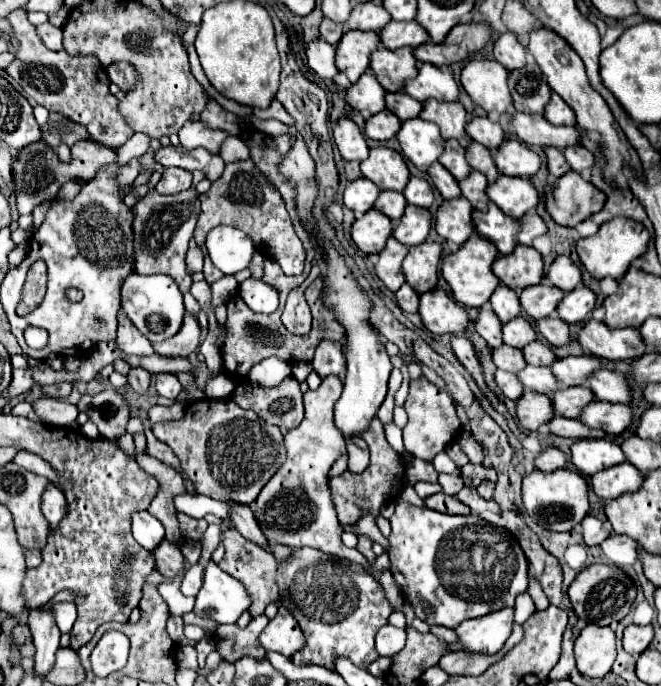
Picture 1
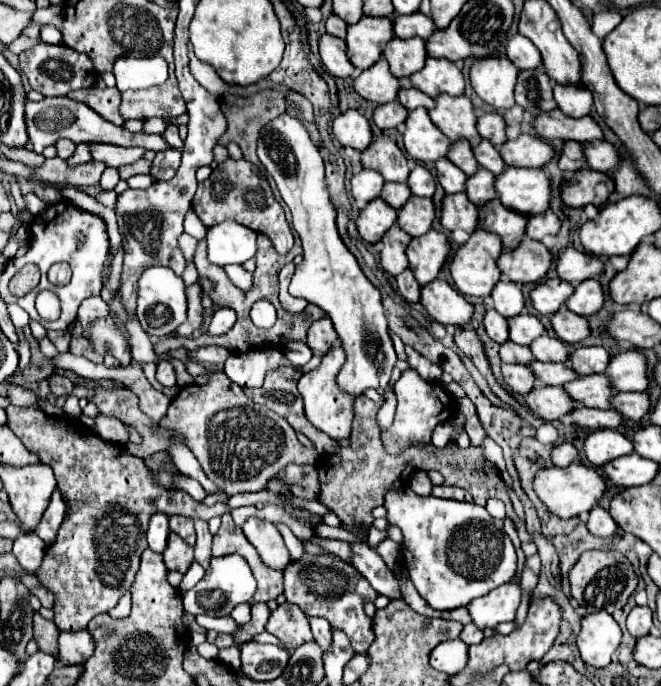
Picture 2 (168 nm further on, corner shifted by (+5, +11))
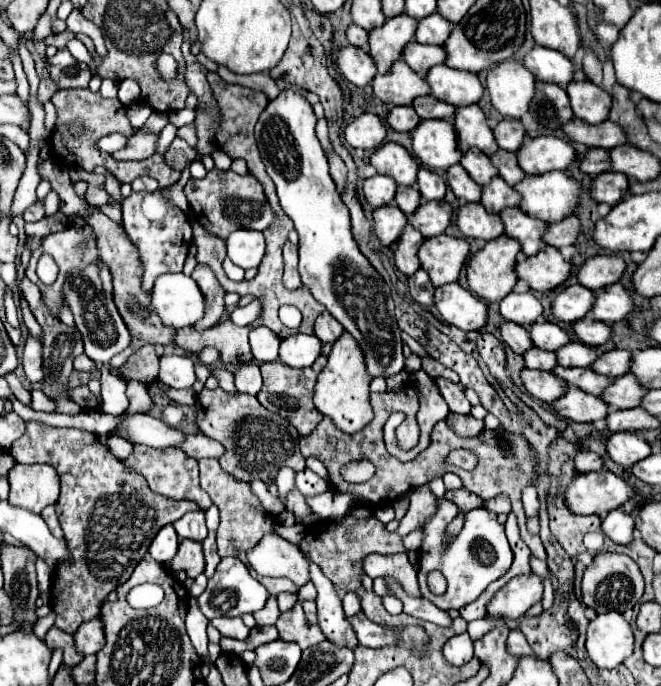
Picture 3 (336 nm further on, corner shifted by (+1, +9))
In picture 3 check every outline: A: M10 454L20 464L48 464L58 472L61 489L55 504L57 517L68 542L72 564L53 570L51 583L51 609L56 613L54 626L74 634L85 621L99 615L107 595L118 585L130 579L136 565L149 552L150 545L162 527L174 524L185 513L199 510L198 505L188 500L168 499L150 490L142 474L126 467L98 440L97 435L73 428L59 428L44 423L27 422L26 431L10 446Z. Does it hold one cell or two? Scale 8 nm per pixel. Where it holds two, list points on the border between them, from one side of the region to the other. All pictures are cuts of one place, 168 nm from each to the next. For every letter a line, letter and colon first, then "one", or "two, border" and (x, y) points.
A: one

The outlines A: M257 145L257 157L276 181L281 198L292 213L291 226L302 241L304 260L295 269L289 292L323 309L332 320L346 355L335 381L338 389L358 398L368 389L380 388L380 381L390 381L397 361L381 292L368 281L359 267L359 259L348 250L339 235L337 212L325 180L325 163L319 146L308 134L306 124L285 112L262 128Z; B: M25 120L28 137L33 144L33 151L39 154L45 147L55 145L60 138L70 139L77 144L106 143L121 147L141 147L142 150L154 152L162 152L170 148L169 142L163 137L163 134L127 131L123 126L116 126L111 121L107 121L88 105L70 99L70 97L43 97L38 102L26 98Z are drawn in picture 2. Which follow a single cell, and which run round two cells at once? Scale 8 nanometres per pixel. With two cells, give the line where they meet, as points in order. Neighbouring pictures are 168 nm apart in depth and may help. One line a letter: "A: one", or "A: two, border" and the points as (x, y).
A: one
B: one

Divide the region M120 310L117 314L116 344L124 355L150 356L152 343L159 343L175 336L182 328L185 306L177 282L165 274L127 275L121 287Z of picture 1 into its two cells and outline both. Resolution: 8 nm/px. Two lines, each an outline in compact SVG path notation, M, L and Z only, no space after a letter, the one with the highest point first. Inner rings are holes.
M134 271L123 281L120 307L151 343L159 343L175 336L182 328L186 313L183 294L171 276L165 274L139 275Z
M120 308L117 314L118 329L116 344L124 355L150 356L154 349L152 343L142 334L125 312Z

